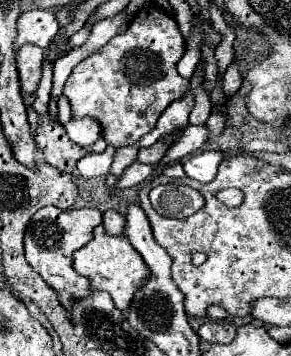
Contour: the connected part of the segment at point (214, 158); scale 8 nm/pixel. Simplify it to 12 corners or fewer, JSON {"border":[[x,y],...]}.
{"border":[[201,152],[185,160],[183,170],[197,182],[211,182],[221,152]]}

